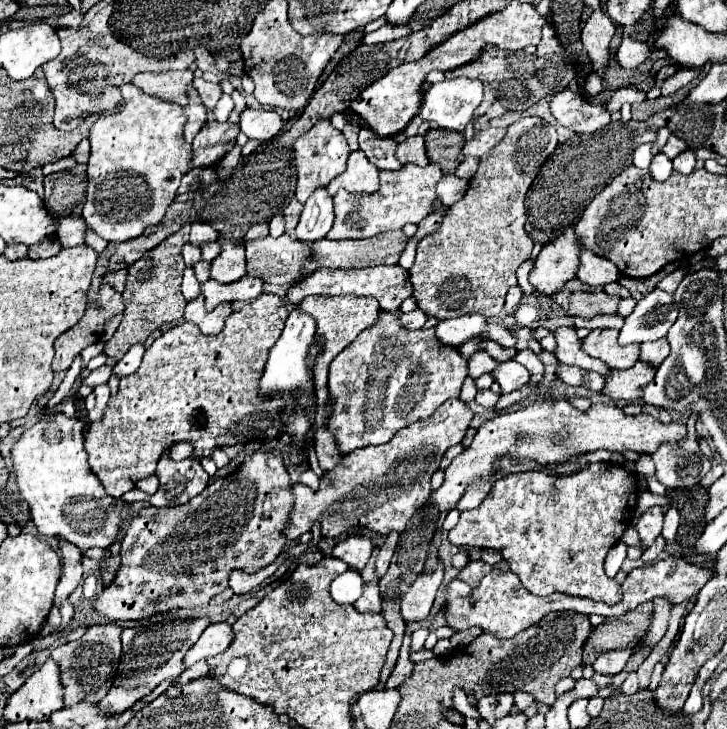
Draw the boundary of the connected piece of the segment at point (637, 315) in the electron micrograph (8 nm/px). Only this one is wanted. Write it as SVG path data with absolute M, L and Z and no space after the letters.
M656 288L638 302L638 306L630 316L626 316L618 342L622 346L634 342L638 344L654 342L668 334L676 318L678 318L678 304L674 302L672 294Z

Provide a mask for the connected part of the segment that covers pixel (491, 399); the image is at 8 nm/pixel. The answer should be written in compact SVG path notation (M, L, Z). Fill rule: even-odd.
M482 390L482 392L476 394L476 404L484 406L484 408L494 408L496 402L498 402L498 398L500 398L500 396L494 394L492 390Z

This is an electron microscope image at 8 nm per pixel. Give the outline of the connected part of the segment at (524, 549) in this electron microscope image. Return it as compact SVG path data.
M596 462L596 464L586 464L582 466L578 472L572 472L572 474L566 474L566 476L556 476L556 474L548 474L548 472L520 472L520 474L512 474L512 476L506 476L498 482L494 482L490 494L484 498L484 502L474 508L474 510L464 510L460 514L460 520L458 524L448 532L448 540L452 544L458 544L458 546L476 546L476 548L492 548L492 550L498 550L502 554L502 558L510 564L512 572L520 578L522 586L534 594L534 596L550 596L554 592L560 592L560 594L568 594L568 596L580 596L580 598L590 598L594 602L606 602L606 604L616 604L622 600L622 590L620 590L620 584L610 580L606 574L604 574L604 558L608 554L608 550L620 542L624 530L630 526L632 522L632 516L634 516L634 508L636 508L636 498L638 498L638 478L636 474L630 474L622 464L616 464L616 462Z

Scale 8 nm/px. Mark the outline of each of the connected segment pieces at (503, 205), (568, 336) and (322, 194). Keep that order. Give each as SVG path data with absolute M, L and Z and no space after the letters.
M524 116L512 126L508 126L506 136L492 148L490 154L484 154L476 176L470 180L466 196L456 202L450 212L440 222L438 230L418 242L416 262L410 268L410 280L414 286L414 298L428 316L432 318L458 318L468 312L478 312L482 316L496 316L504 306L504 298L510 286L516 286L518 266L530 258L532 240L524 230L526 210L524 196L534 182L540 166L556 148L556 128L542 118Z
M558 328L554 332L556 340L558 340L558 350L556 350L556 358L564 364L574 364L580 366L584 370L590 372L598 372L602 376L610 376L610 368L604 362L598 362L596 358L590 358L584 350L582 350L582 340L576 336L574 328Z
M318 188L304 204L300 222L296 226L296 238L304 242L322 240L326 238L332 222L334 222L332 198L326 194L326 188Z

